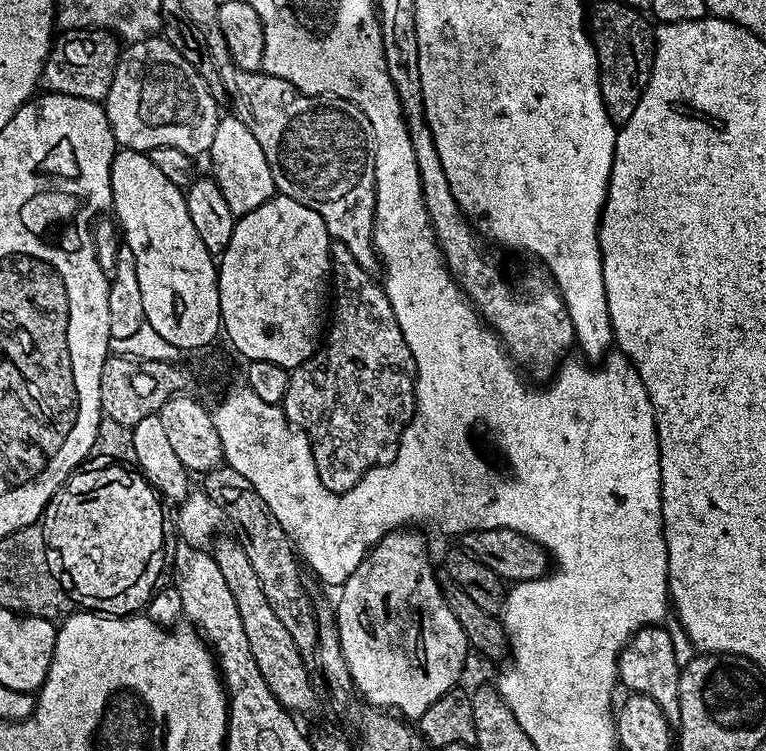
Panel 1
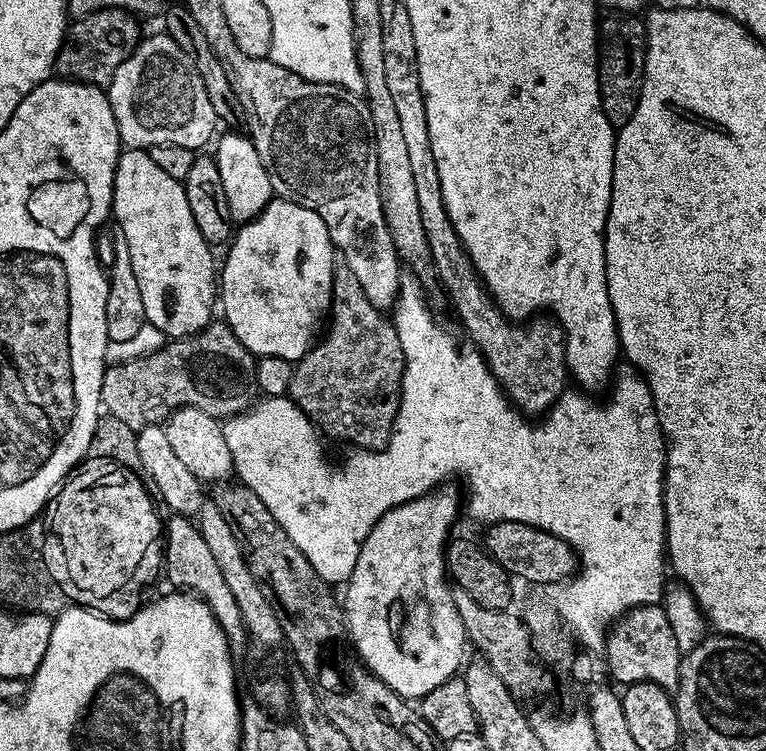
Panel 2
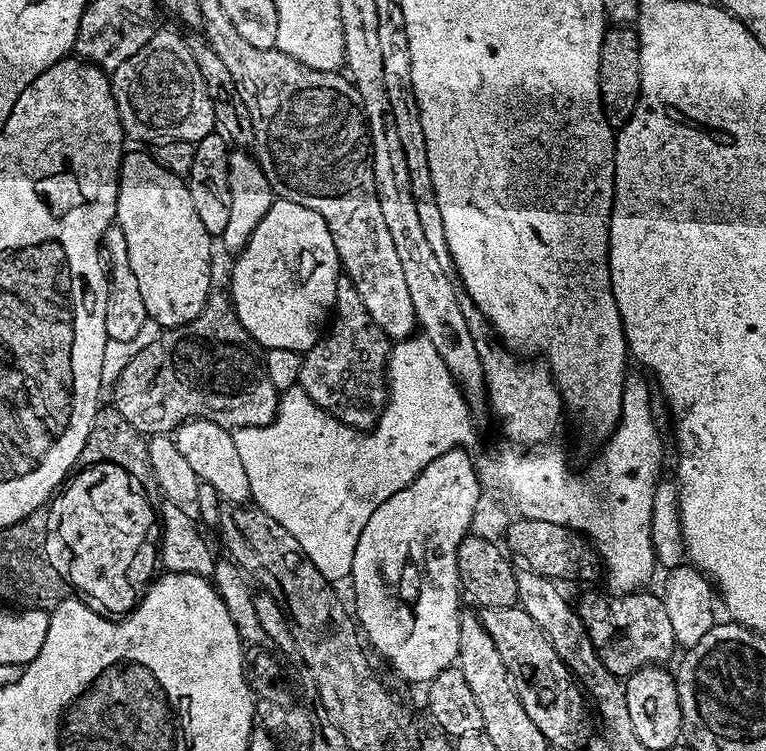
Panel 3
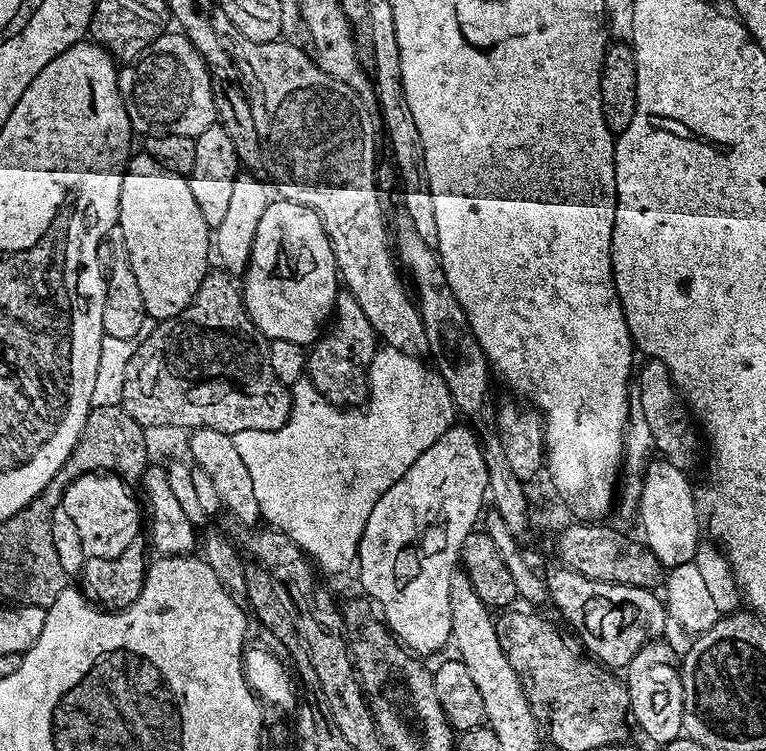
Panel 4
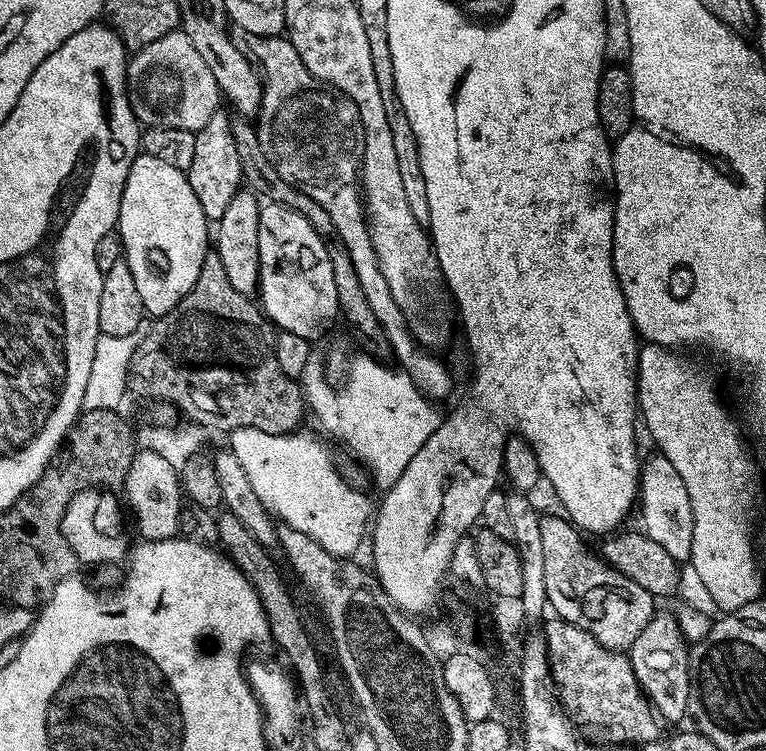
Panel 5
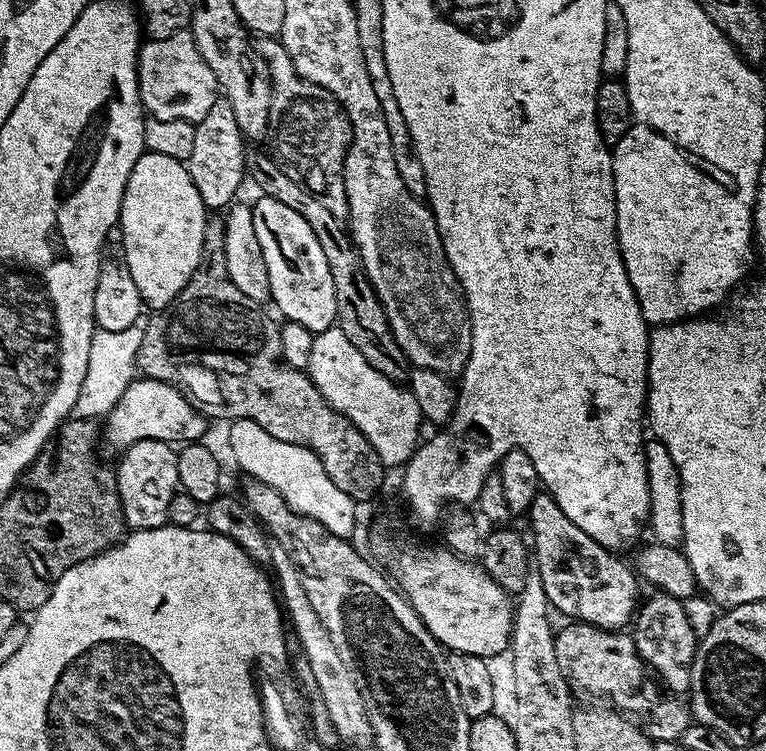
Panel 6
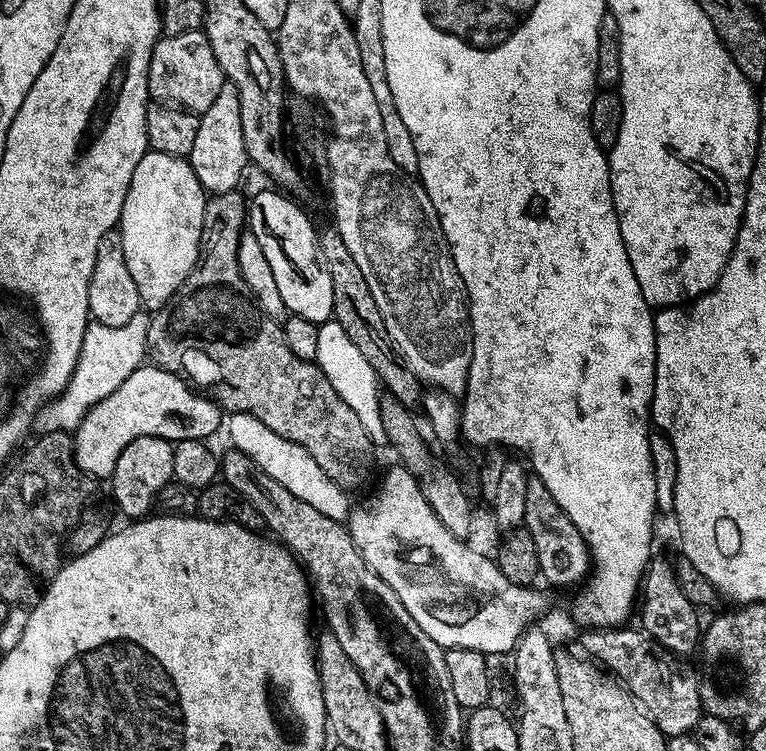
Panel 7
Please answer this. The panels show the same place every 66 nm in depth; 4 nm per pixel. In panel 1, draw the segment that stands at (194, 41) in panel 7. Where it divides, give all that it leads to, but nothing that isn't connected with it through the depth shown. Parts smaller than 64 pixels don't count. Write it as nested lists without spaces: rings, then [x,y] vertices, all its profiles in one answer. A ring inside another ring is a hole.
[[[163,38],[137,40],[121,51],[108,99],[103,101],[117,145],[146,153],[158,146],[174,146],[193,158],[212,151],[214,130],[222,119],[216,104],[217,97],[210,94],[195,66]]]

